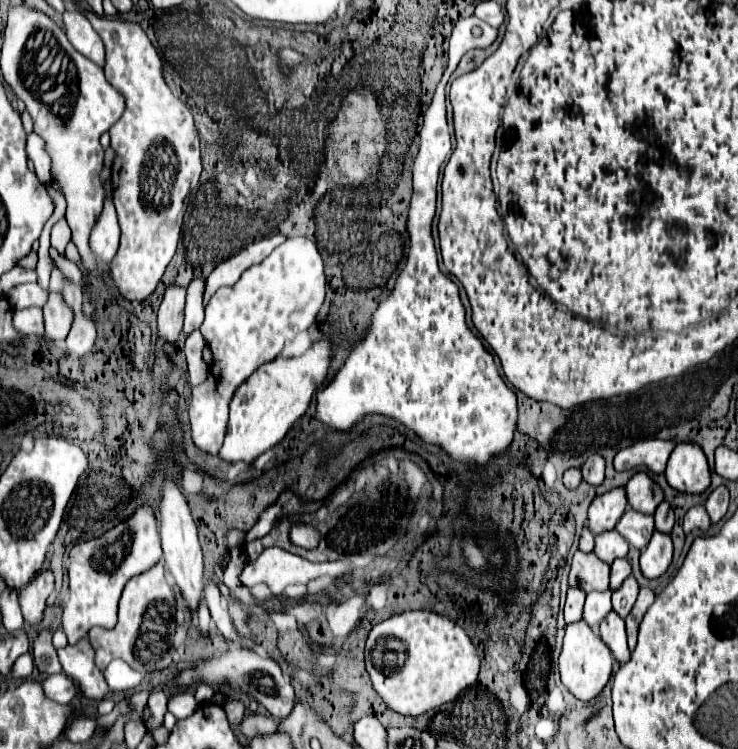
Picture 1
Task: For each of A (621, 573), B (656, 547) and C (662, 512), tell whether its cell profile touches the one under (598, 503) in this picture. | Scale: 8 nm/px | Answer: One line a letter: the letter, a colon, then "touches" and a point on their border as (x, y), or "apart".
A: apart
B: apart
C: apart

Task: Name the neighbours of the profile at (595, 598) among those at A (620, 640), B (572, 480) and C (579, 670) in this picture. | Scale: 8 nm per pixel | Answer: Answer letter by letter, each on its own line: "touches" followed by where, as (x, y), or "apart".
A: touches (603, 620)
B: apart
C: touches (588, 625)

